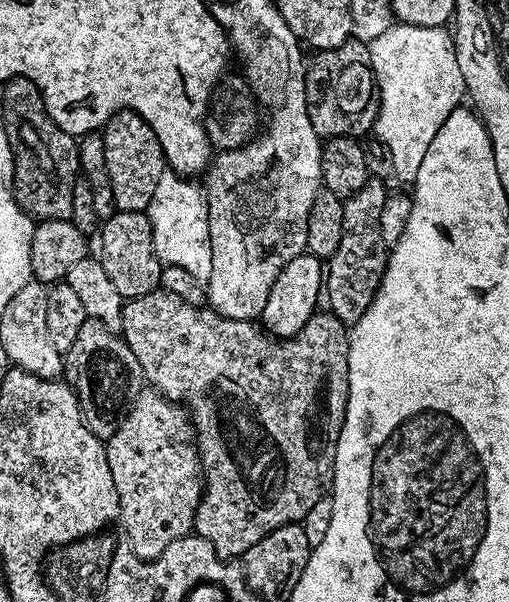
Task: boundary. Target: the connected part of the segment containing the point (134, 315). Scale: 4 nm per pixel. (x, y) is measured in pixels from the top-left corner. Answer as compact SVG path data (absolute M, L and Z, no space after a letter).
M161 288L150 295L125 300L120 329L130 351L134 351L134 359L138 359L142 367L145 382L159 389L169 401L183 403L190 410L202 466L202 492L200 506L196 509L195 536L206 539L219 557L243 558L245 551L264 537L264 529L260 529L260 509L256 509L256 505L252 505L252 497L244 493L244 485L240 485L240 477L236 477L236 469L232 469L232 461L228 461L228 453L224 453L224 441L220 441L220 429L216 429L216 409L208 409L208 401L204 401L204 397L192 397L192 391L194 387L208 385L213 377L236 377L236 345L244 345L248 337L232 337L232 333L236 333L234 319L223 317L211 307L186 303L186 299L178 299L178 295Z

